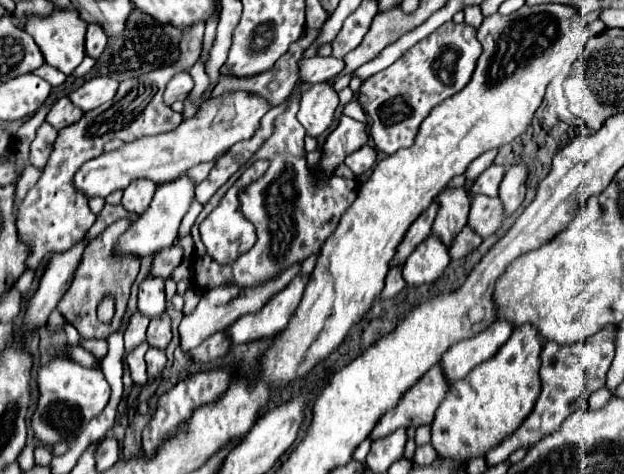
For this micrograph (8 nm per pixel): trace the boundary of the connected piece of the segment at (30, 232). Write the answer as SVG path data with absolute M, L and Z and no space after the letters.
M197 21L197 25L183 29L183 35L179 41L181 53L179 53L179 59L173 61L173 65L121 81L119 91L111 101L85 113L77 123L59 131L55 149L43 169L41 181L37 181L37 185L27 193L27 197L19 203L19 209L17 209L19 235L23 237L25 243L31 245L31 257L27 261L27 269L35 269L47 253L67 251L79 239L83 239L83 235L91 229L95 215L87 207L87 197L73 187L73 175L85 161L103 153L103 143L111 139L121 139L127 143L145 135L167 133L167 131L173 131L183 121L181 113L171 111L163 103L163 91L167 81L177 71L191 69L191 65L199 59L201 47L203 47L203 31L205 31L205 21Z

